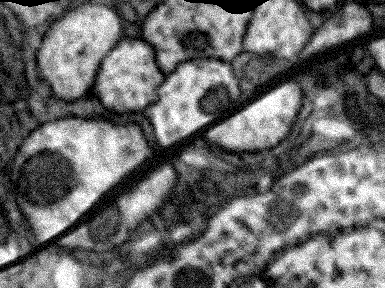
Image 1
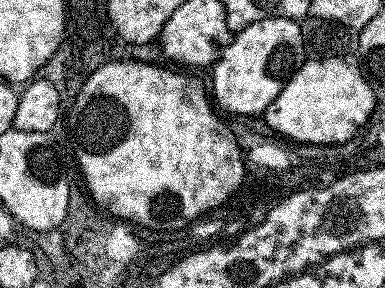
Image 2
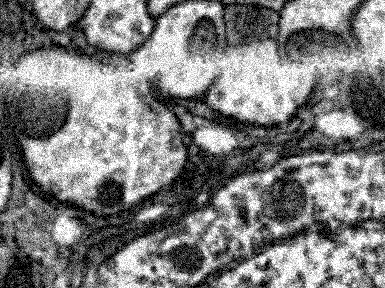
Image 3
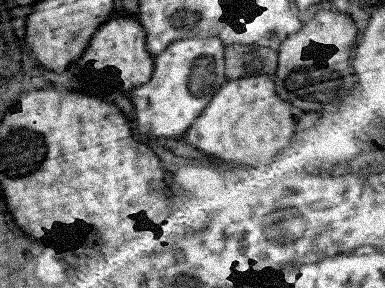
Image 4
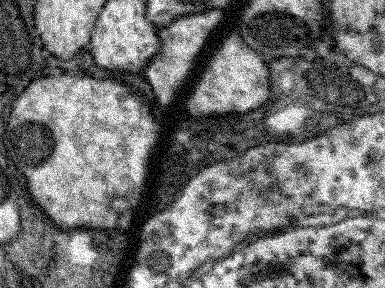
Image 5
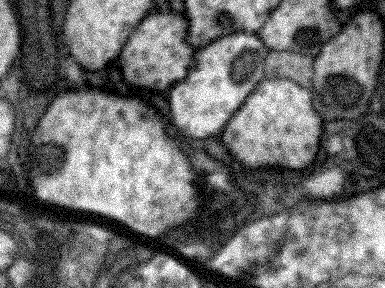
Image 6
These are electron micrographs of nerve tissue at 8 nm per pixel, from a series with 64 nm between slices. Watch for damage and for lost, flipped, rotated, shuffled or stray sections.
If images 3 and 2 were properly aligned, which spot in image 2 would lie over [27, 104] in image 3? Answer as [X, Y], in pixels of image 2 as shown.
[86, 118]

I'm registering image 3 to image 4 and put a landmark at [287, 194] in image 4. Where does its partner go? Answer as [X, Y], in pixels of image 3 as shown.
[288, 170]

